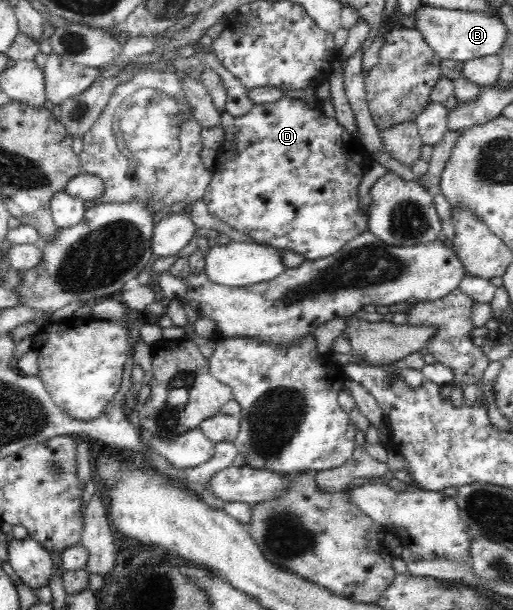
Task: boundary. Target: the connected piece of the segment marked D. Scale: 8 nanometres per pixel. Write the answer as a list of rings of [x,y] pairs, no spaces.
[[[286,97],[274,103],[255,105],[248,113],[242,114],[240,117],[234,117],[227,111],[221,114],[223,145],[216,151],[215,165],[212,168],[213,174],[203,199],[208,211],[232,229],[250,236],[257,243],[264,243],[266,246],[272,246],[278,250],[289,250],[303,255],[305,261],[317,261],[324,257],[330,257],[343,249],[347,241],[366,232],[366,217],[368,217],[366,210],[358,208],[358,183],[371,167],[373,160],[362,144],[356,140],[356,137],[346,131],[346,128],[340,125],[336,118],[325,116],[321,106],[321,102],[313,99],[310,103],[305,103],[301,99]]]

